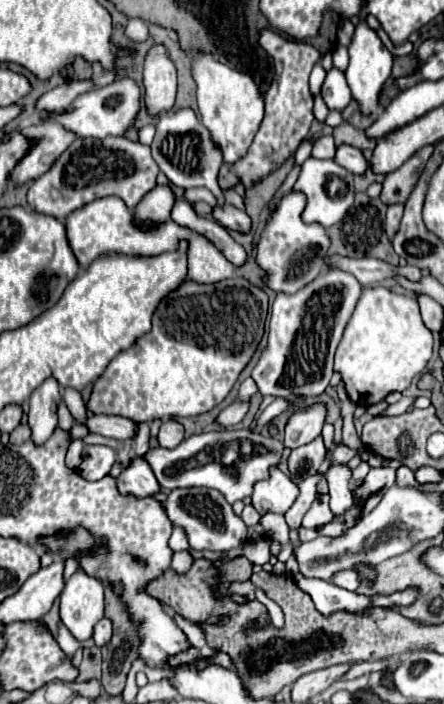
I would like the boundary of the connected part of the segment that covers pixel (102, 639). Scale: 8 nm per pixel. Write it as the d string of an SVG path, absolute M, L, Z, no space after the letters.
M104 617L102 621L98 621L96 629L94 629L94 641L98 647L104 647L112 637L112 623Z

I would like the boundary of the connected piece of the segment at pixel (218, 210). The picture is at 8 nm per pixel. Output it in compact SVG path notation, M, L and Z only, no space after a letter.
M224 205L224 207L214 207L214 219L218 219L226 229L232 231L242 231L248 233L252 227L252 219L246 215L246 211L240 211L232 205Z

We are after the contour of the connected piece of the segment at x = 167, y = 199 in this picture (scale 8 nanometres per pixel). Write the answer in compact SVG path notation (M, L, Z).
M156 185L134 209L136 223L142 227L150 227L152 223L164 223L170 217L170 211L174 207L174 191L164 185Z

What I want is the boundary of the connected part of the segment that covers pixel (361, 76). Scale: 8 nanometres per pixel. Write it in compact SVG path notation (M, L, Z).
M366 13L360 15L360 23L356 27L354 39L348 49L350 49L350 65L346 69L346 79L352 89L352 99L358 103L362 115L372 115L376 109L382 107L380 93L392 75L392 53L382 45L378 35L368 27Z

